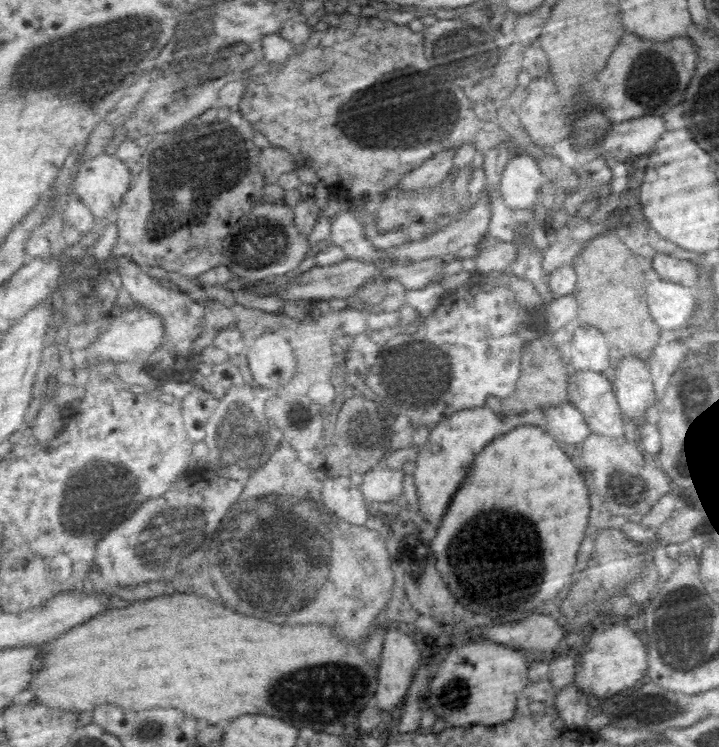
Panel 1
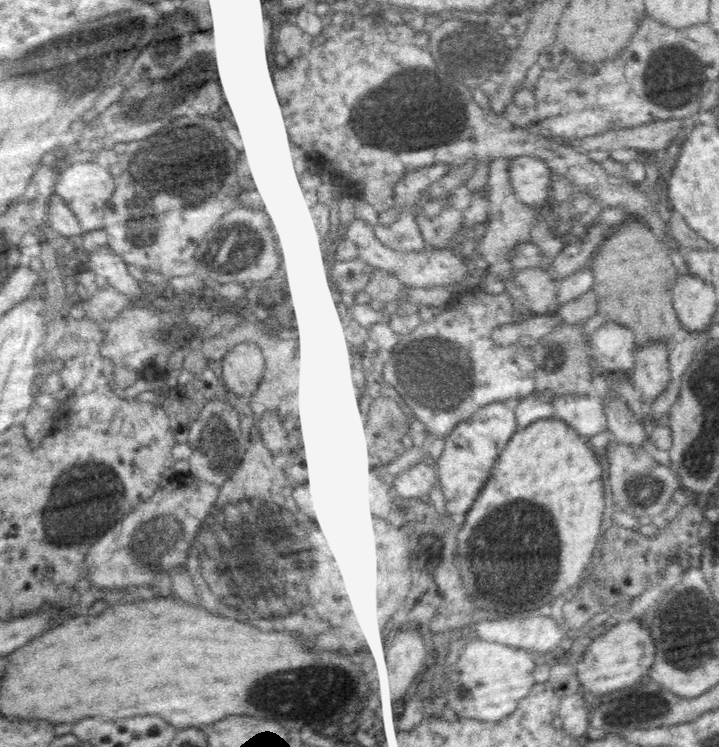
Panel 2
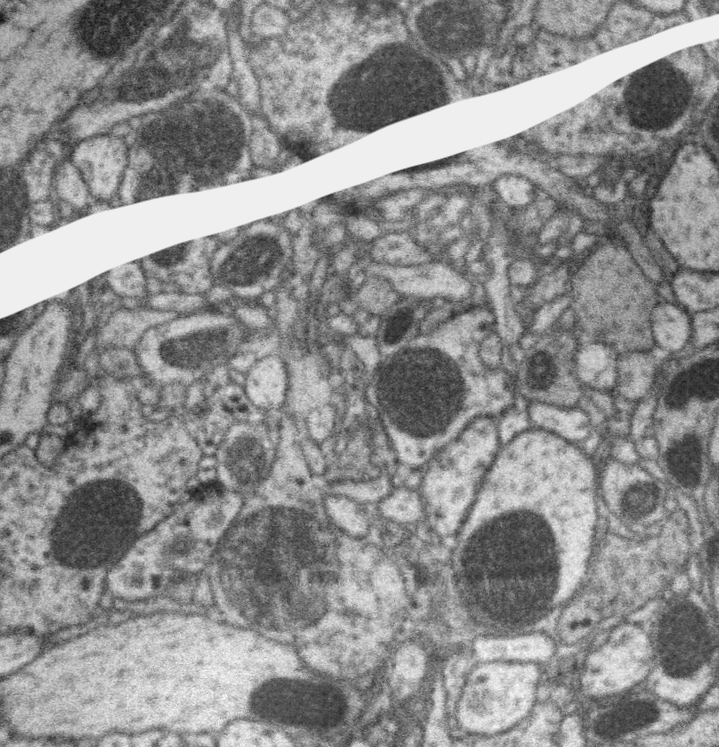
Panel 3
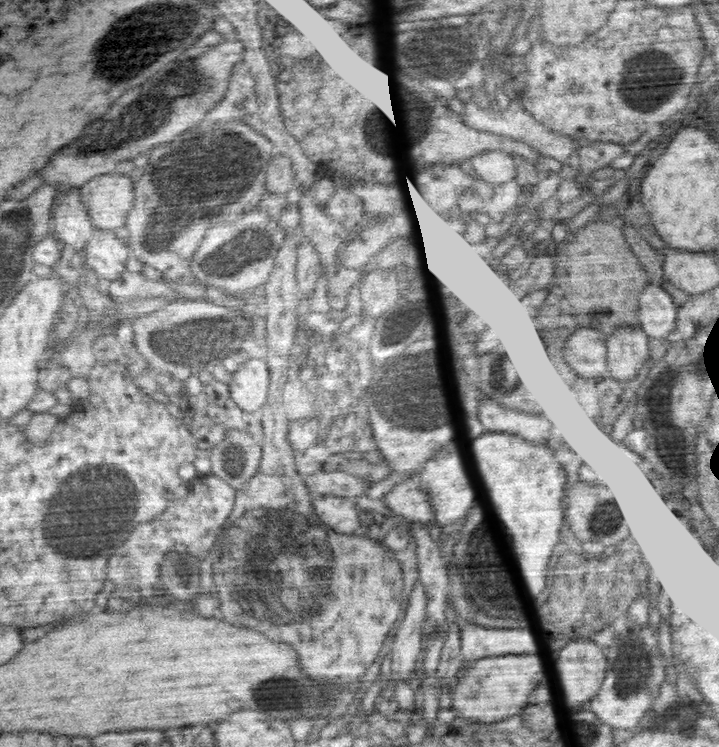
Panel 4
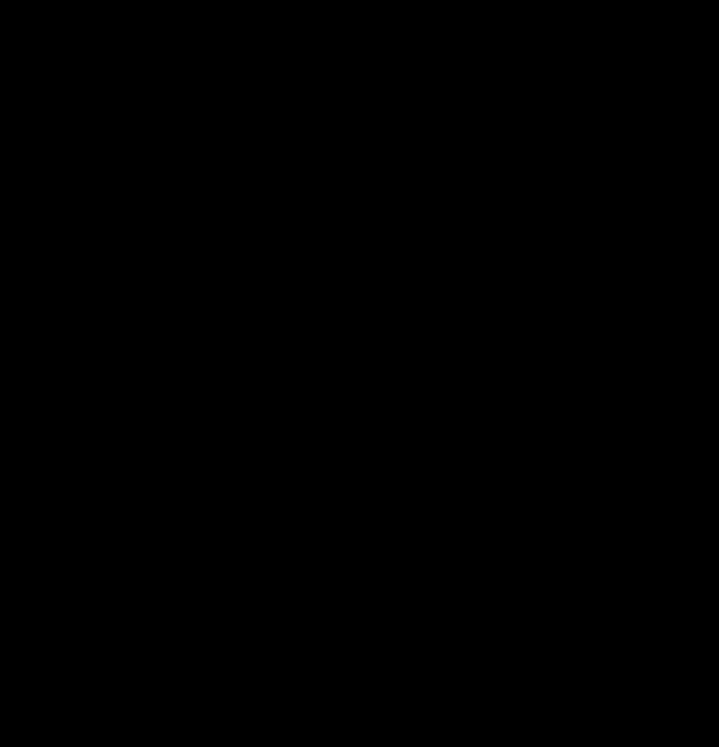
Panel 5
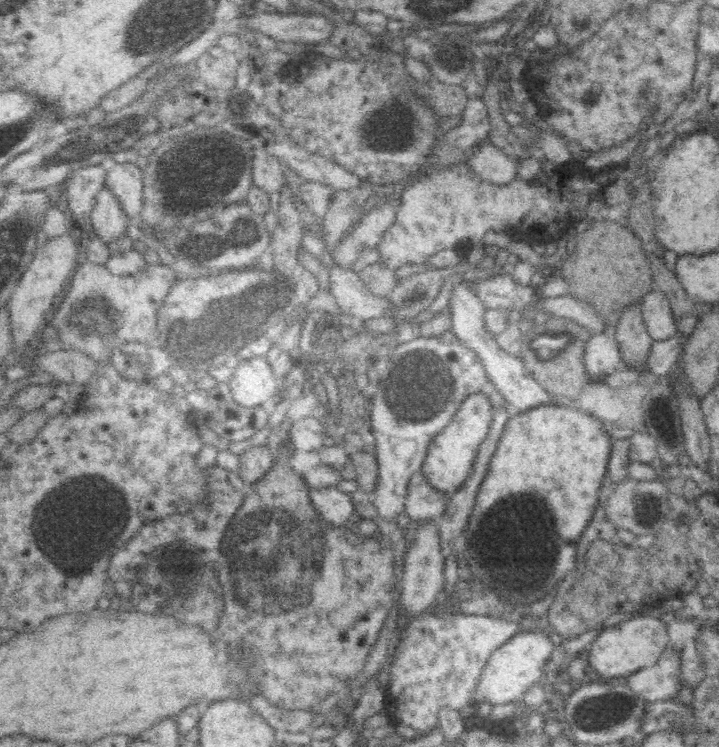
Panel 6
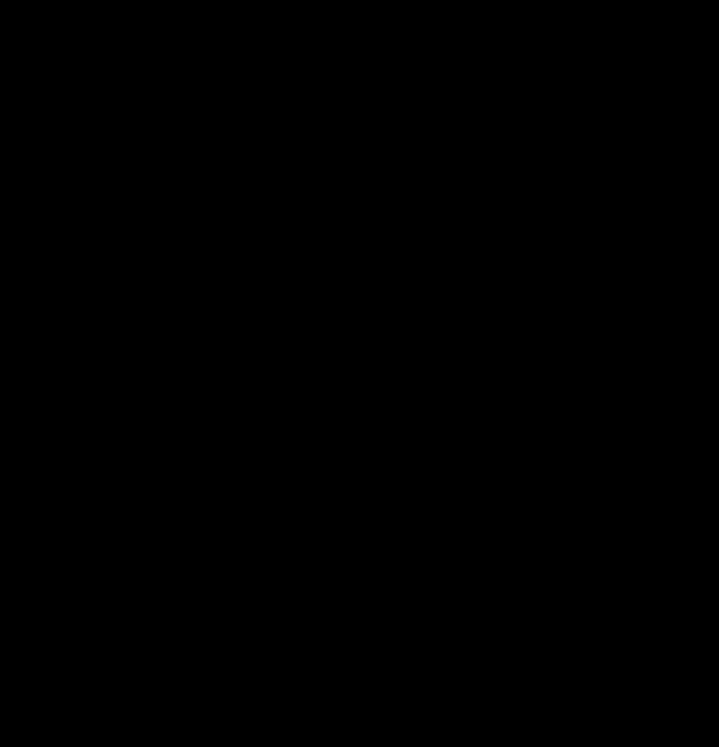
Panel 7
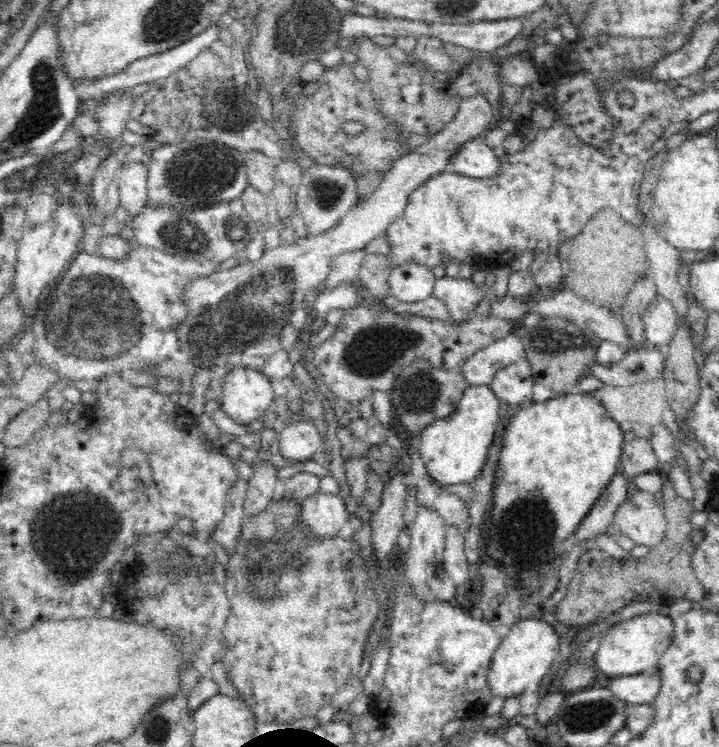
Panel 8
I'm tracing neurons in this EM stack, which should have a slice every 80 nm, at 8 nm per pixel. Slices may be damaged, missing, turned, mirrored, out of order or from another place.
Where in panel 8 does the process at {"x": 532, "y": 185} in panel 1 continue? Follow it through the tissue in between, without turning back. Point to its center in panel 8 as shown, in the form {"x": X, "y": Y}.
{"x": 475, "y": 159}

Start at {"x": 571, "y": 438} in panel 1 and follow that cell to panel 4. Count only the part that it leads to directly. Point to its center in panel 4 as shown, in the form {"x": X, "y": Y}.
{"x": 496, "y": 418}

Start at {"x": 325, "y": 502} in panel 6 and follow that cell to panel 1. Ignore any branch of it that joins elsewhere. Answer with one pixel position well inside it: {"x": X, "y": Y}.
{"x": 342, "y": 498}

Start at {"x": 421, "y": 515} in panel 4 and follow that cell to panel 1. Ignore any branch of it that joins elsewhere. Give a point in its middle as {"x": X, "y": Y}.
{"x": 380, "y": 484}

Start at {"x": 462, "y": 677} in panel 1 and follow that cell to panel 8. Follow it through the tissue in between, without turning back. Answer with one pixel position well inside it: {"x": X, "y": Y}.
{"x": 526, "y": 655}

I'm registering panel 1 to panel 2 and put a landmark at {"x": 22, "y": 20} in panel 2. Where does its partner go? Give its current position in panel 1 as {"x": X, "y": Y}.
{"x": 51, "y": 14}

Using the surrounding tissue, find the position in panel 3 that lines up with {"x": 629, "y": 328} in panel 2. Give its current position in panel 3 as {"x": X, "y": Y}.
{"x": 610, "y": 345}

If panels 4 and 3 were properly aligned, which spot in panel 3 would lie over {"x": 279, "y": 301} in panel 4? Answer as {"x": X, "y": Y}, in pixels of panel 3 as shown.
{"x": 284, "y": 302}

